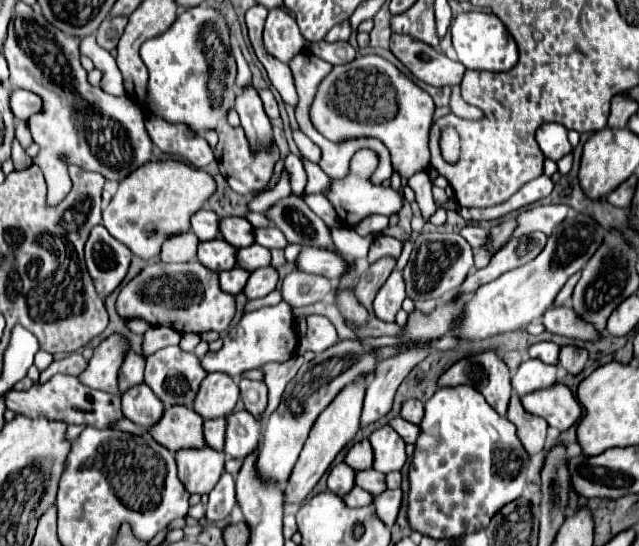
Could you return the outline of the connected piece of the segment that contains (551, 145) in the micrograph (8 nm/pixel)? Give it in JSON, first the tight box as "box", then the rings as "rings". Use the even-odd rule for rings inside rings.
{"box":[537,122,571,160],"rings":[[[547,122],[537,130],[537,142],[549,160],[559,160],[571,152],[567,130],[555,122]]]}

